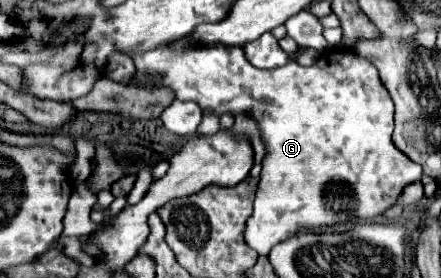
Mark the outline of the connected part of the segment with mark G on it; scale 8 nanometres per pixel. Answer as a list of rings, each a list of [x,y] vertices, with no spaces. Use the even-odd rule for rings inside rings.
[[[189,36],[181,40],[161,44],[155,50],[133,56],[137,74],[159,76],[157,82],[173,88],[175,99],[197,100],[205,114],[225,114],[225,112],[251,112],[263,132],[263,142],[267,146],[267,158],[263,160],[263,172],[257,188],[255,210],[245,224],[245,244],[253,248],[259,256],[267,256],[275,244],[293,236],[293,232],[311,230],[325,224],[335,224],[339,220],[361,216],[375,218],[383,214],[391,204],[399,200],[401,190],[421,178],[421,166],[413,164],[401,150],[391,144],[393,134],[393,100],[387,88],[379,80],[377,68],[365,58],[345,56],[342,50],[330,52],[319,58],[313,66],[301,66],[289,62],[277,70],[259,70],[251,66],[243,54],[241,46],[199,46],[193,48]],[[331,184],[345,186],[345,198],[327,198],[327,188]]]

